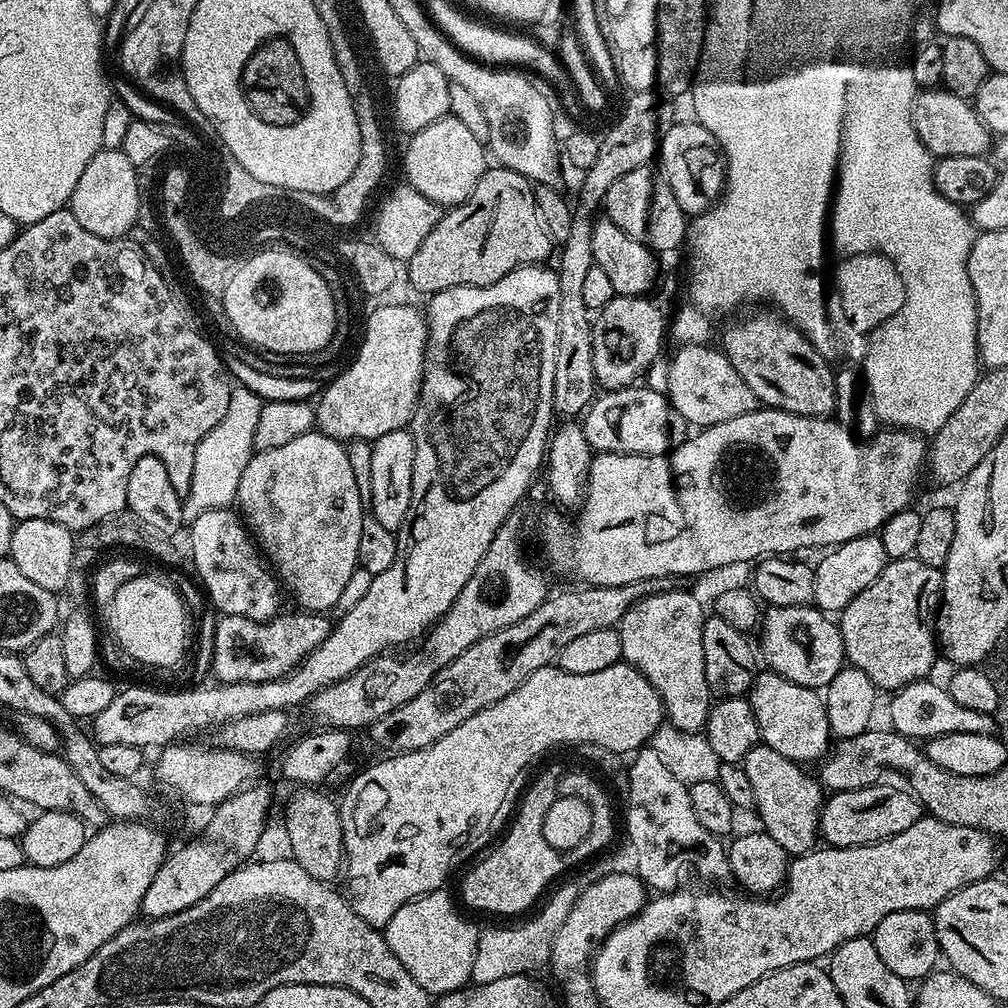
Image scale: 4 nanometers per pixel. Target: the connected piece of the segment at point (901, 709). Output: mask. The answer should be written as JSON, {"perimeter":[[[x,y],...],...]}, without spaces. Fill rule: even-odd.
{"perimeter":[[[931,679],[915,680],[904,688],[895,689],[892,701],[888,704],[888,716],[892,719],[891,727],[917,742],[927,742],[942,734],[986,734],[993,735],[992,716],[978,714],[978,710],[966,710],[950,698],[943,683],[931,684]]]}

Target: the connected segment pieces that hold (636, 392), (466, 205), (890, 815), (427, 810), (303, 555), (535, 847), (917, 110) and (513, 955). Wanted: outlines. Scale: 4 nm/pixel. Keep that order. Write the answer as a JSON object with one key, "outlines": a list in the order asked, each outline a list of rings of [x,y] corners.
{"outlines":[[[[647,386],[614,388],[597,395],[583,413],[582,427],[586,434],[586,442],[593,453],[609,452],[623,456],[664,456],[677,444],[683,444],[690,432],[689,425],[682,418],[682,414],[674,410],[671,402],[662,394],[658,394],[658,390]]],[[[503,166],[489,167],[482,174],[482,178],[478,178],[478,186],[474,186],[474,190],[470,190],[470,198],[466,198],[466,202],[449,207],[443,213],[438,222],[438,226],[434,226],[434,230],[430,230],[430,235],[422,241],[422,246],[418,246],[416,253],[406,261],[406,277],[409,282],[413,284],[414,290],[417,294],[431,294],[434,292],[441,292],[442,290],[450,290],[454,286],[490,286],[494,282],[498,282],[498,278],[506,278],[506,274],[510,274],[519,268],[527,268],[529,266],[540,266],[545,263],[544,260],[552,252],[554,241],[550,233],[546,230],[546,226],[542,222],[542,218],[536,209],[536,189],[533,181],[527,180],[522,174],[518,174],[514,170],[505,168]]],[[[877,782],[868,788],[859,788],[849,792],[834,792],[825,799],[824,808],[820,811],[820,830],[825,845],[833,848],[853,848],[863,844],[877,844],[918,822],[922,815],[922,805],[907,787],[895,788],[892,784]]],[[[629,664],[606,666],[606,670],[597,670],[595,674],[570,674],[558,666],[549,666],[534,670],[506,698],[494,702],[494,706],[486,706],[486,710],[478,710],[474,718],[466,718],[462,726],[454,726],[438,742],[422,750],[389,755],[392,756],[389,760],[362,769],[345,790],[344,797],[338,800],[344,843],[342,876],[348,879],[348,905],[371,928],[384,929],[406,902],[428,892],[439,892],[447,885],[444,883],[452,859],[460,848],[472,848],[492,835],[495,837],[505,827],[514,812],[512,783],[531,760],[559,744],[594,743],[614,753],[632,754],[651,741],[648,739],[665,720],[660,695]]],[[[313,430],[302,434],[302,438],[294,438],[294,442],[286,442],[286,446],[257,451],[246,462],[246,470],[242,470],[235,503],[240,504],[239,515],[279,583],[292,591],[303,611],[324,614],[343,598],[352,575],[358,572],[358,541],[362,539],[362,518],[366,510],[358,498],[358,482],[354,482],[348,449],[341,441]]],[[[548,768],[525,790],[506,831],[499,837],[500,845],[465,874],[460,892],[470,907],[480,912],[497,912],[500,916],[516,916],[532,903],[535,905],[549,891],[548,884],[555,885],[564,876],[560,868],[552,868],[548,860],[568,860],[568,856],[550,846],[542,834],[542,822],[546,810],[554,806],[561,775],[561,769]]],[[[943,86],[917,91],[912,102],[912,125],[922,146],[936,158],[954,154],[983,156],[994,144],[992,131],[984,125],[982,118],[978,118],[975,107],[958,98],[958,94],[950,94]]],[[[561,883],[555,889],[555,891],[557,890],[556,893],[553,891],[539,905],[539,908],[541,907],[540,913],[533,920],[528,920],[525,924],[516,924],[513,928],[487,929],[485,927],[481,931],[478,938],[478,950],[474,954],[474,970],[471,978],[473,985],[498,982],[498,978],[514,978],[515,976],[536,974],[536,971],[543,964],[545,967],[551,961],[554,938],[558,934],[562,922],[566,922],[566,914],[570,914],[574,902],[579,898],[582,891],[581,885],[563,884]]]]}

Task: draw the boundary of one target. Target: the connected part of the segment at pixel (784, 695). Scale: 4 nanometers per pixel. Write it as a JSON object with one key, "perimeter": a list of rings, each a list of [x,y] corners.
{"perimeter":[[[764,670],[757,675],[750,689],[750,703],[762,743],[786,758],[808,766],[811,760],[823,761],[830,751],[834,735],[827,718],[825,697],[815,688],[798,686],[784,680],[778,673]]]}

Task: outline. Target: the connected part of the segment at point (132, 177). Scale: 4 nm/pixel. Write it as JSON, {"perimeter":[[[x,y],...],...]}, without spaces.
{"perimeter":[[[104,148],[86,162],[86,170],[82,170],[82,178],[78,178],[78,186],[74,186],[70,210],[74,218],[90,234],[98,234],[98,238],[120,240],[127,237],[132,227],[138,224],[140,216],[140,180],[138,170],[126,158],[119,148]]]}

